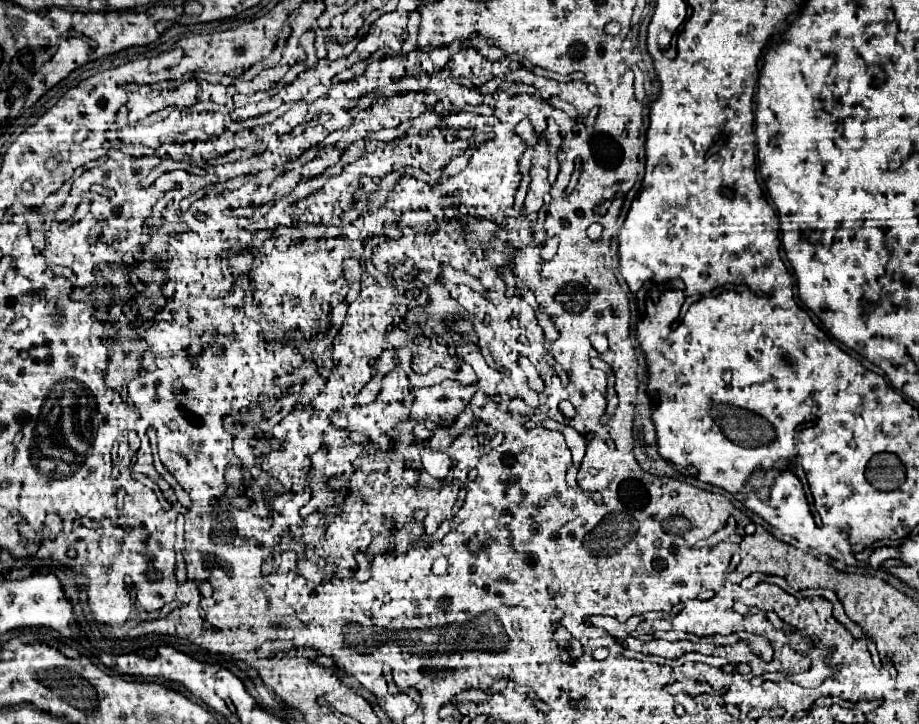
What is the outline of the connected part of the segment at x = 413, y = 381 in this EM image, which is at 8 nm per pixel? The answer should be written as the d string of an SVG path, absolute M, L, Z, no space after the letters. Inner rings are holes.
M435 369L430 370L427 374L422 375L410 375L409 381L412 387L421 387L421 386L431 386L441 383L445 380L451 380L450 375L445 374L446 379L439 379L439 371L434 371Z

